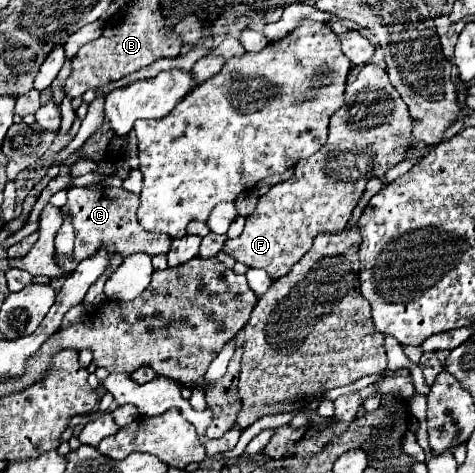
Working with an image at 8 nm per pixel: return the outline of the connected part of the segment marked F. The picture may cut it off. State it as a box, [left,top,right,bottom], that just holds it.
[222,64,416,280]

